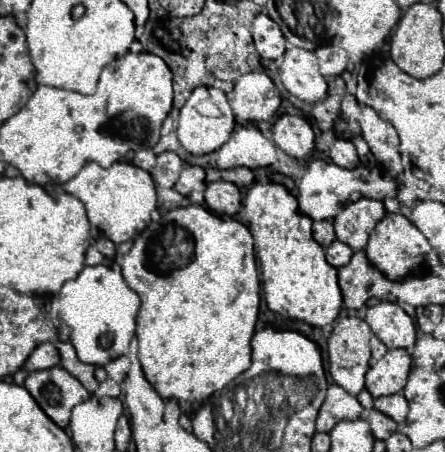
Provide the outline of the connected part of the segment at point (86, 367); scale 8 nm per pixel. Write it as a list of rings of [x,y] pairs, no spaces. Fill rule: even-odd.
[[[77,362],[77,366],[73,366],[73,368],[67,368],[69,372],[73,372],[73,376],[77,376],[79,380],[81,380],[81,384],[85,384],[85,388],[93,394],[95,390],[97,390],[97,386],[99,386],[99,382],[97,382],[97,378],[95,378],[95,366],[93,364],[85,364],[85,362]]]

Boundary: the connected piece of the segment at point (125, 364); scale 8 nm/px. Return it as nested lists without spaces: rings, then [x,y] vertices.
[[[117,356],[109,364],[105,364],[105,370],[107,370],[109,378],[113,378],[115,382],[123,382],[123,378],[129,372],[129,358],[127,356]]]

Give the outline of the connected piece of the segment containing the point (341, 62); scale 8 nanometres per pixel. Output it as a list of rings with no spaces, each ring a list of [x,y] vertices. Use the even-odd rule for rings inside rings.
[[[327,44],[327,46],[321,46],[315,50],[317,58],[319,58],[319,68],[321,68],[321,74],[325,78],[329,76],[339,76],[345,72],[345,66],[347,66],[347,52],[335,44]]]

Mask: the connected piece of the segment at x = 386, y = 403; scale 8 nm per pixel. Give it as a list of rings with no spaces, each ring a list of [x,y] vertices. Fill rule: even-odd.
[[[393,394],[393,396],[375,398],[375,408],[377,408],[379,412],[383,412],[385,416],[393,418],[395,422],[405,420],[405,416],[407,416],[407,412],[409,412],[409,406],[407,406],[407,400],[403,398],[403,394]]]

